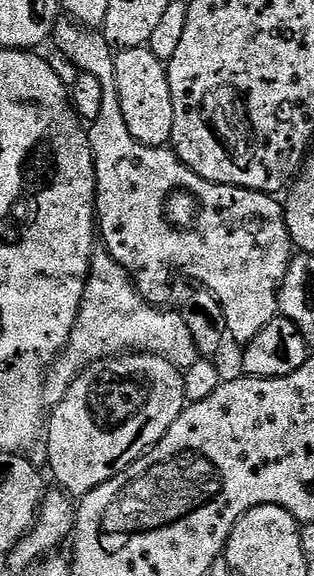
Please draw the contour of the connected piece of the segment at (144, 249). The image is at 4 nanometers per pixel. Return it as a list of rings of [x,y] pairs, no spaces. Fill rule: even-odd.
[[[61,19],[56,23],[52,37],[53,44],[55,43],[59,55],[71,60],[77,68],[77,71],[94,75],[98,78],[98,82],[102,85],[102,112],[98,112],[98,120],[91,123],[87,127],[88,139],[90,140],[90,152],[94,156],[94,170],[96,172],[96,217],[98,219],[98,238],[102,243],[103,249],[109,254],[112,259],[118,264],[122,264],[122,268],[126,268],[126,272],[132,277],[133,284],[136,285],[136,291],[143,296],[146,301],[152,306],[161,308],[167,307],[168,302],[168,277],[171,276],[172,270],[177,270],[180,274],[185,274],[188,278],[193,278],[203,289],[212,293],[220,302],[222,312],[225,313],[225,324],[227,333],[239,344],[247,344],[254,340],[262,328],[266,328],[266,324],[270,324],[270,320],[274,320],[280,314],[280,285],[284,282],[284,277],[288,271],[288,265],[292,263],[294,257],[294,247],[292,237],[286,226],[286,216],[281,203],[277,201],[271,194],[263,194],[257,190],[247,190],[246,188],[238,188],[237,186],[227,186],[226,184],[214,184],[210,180],[206,180],[202,176],[198,176],[198,172],[194,172],[186,164],[182,164],[182,160],[176,155],[176,151],[171,148],[161,148],[159,146],[147,146],[138,140],[134,140],[134,136],[130,134],[130,128],[126,126],[126,116],[122,114],[122,100],[118,96],[118,80],[116,57],[114,48],[105,40],[103,33],[96,30],[91,30],[70,21],[69,19]],[[175,194],[189,194],[194,201],[200,205],[200,210],[192,210],[189,212],[186,219],[182,223],[176,222],[172,226],[172,222],[167,218],[168,201]]]

